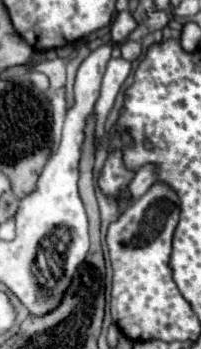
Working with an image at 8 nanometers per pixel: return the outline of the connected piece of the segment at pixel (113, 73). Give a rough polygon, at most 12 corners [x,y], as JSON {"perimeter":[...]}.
{"perimeter":[[123,57],[111,59],[103,75],[101,95],[95,103],[97,131],[115,103],[131,63]]}

